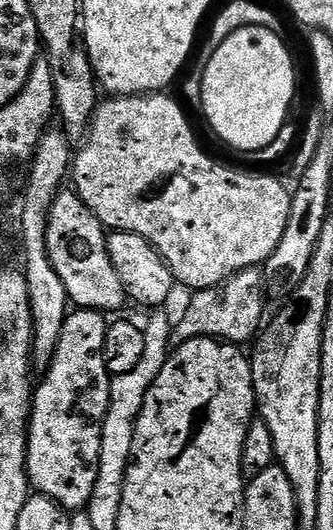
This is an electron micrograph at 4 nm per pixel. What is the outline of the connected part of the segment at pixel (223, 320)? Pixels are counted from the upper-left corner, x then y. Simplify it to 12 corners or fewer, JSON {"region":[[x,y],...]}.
{"region":[[259,269],[195,291],[177,343],[251,343],[265,321]]}

